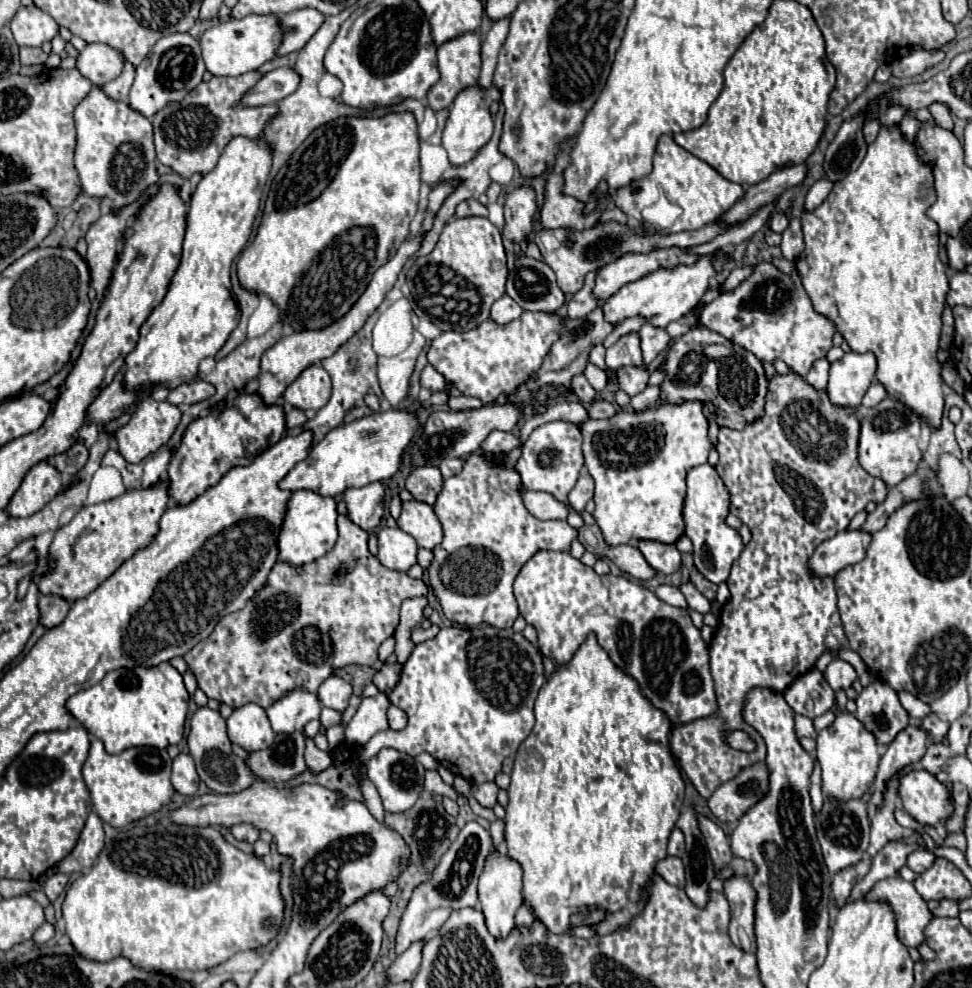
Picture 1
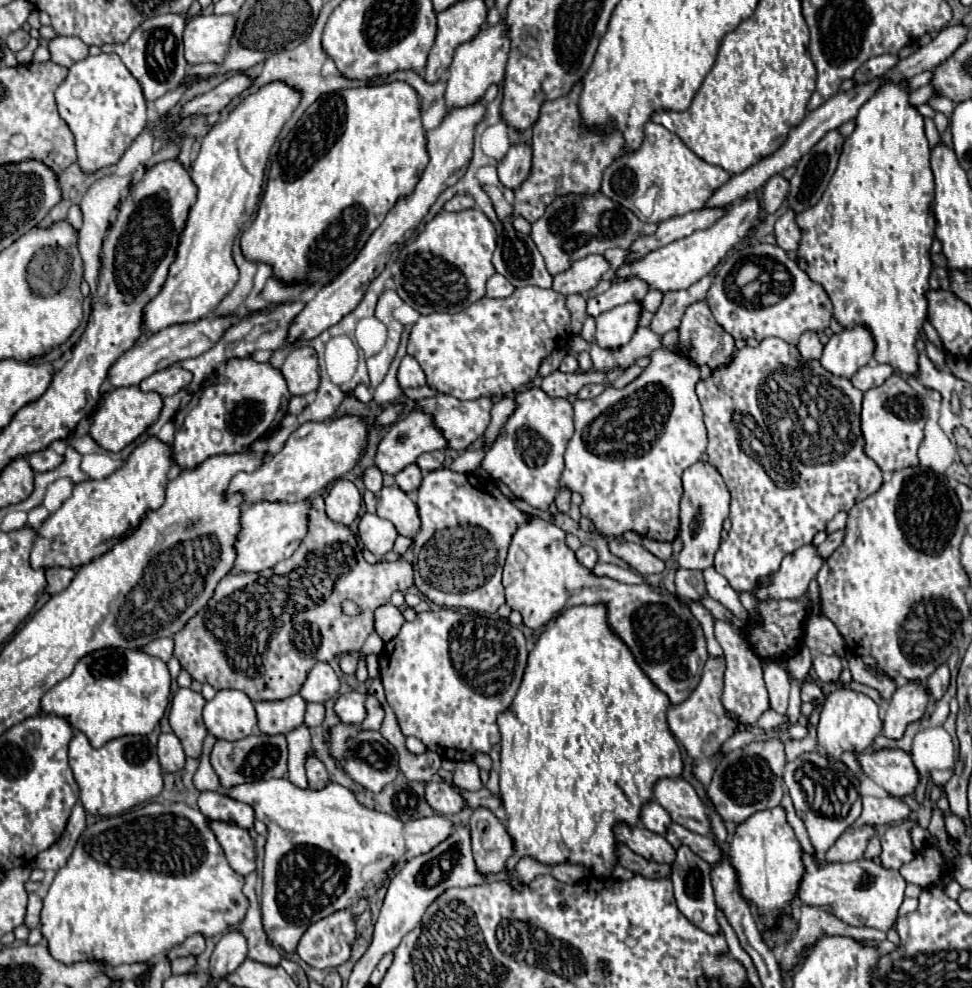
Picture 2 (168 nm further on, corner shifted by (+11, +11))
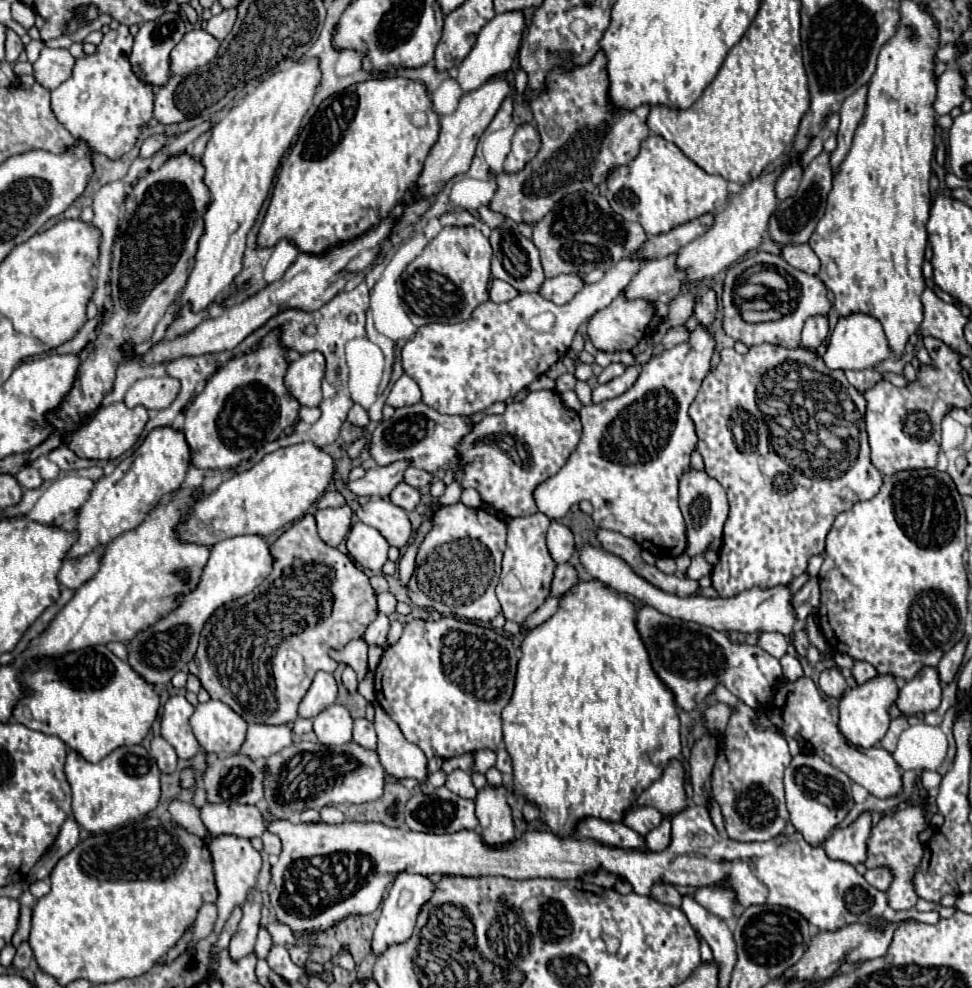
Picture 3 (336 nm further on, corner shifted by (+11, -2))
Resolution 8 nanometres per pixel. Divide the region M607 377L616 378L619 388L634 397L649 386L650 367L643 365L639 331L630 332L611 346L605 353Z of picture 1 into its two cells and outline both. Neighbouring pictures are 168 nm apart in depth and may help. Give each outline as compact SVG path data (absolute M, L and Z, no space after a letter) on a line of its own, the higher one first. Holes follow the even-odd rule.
M639 331L620 336L617 342L607 347L605 355L605 366L609 370L631 365L643 365Z
M631 365L614 370L605 369L607 377L616 378L619 388L628 396L634 397L649 386L650 367L645 365Z

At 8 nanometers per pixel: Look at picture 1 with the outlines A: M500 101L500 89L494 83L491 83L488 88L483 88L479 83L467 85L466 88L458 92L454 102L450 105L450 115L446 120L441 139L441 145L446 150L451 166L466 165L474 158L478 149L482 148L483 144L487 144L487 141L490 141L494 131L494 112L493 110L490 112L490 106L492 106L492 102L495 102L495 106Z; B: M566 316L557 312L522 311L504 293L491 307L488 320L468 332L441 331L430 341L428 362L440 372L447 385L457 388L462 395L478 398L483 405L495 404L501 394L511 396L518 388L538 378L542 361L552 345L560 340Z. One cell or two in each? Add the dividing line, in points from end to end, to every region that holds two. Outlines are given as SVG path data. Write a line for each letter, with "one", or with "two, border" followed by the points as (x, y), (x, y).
A: one
B: two, border (523, 311), (519, 316), (505, 323), (498, 323), (489, 318)

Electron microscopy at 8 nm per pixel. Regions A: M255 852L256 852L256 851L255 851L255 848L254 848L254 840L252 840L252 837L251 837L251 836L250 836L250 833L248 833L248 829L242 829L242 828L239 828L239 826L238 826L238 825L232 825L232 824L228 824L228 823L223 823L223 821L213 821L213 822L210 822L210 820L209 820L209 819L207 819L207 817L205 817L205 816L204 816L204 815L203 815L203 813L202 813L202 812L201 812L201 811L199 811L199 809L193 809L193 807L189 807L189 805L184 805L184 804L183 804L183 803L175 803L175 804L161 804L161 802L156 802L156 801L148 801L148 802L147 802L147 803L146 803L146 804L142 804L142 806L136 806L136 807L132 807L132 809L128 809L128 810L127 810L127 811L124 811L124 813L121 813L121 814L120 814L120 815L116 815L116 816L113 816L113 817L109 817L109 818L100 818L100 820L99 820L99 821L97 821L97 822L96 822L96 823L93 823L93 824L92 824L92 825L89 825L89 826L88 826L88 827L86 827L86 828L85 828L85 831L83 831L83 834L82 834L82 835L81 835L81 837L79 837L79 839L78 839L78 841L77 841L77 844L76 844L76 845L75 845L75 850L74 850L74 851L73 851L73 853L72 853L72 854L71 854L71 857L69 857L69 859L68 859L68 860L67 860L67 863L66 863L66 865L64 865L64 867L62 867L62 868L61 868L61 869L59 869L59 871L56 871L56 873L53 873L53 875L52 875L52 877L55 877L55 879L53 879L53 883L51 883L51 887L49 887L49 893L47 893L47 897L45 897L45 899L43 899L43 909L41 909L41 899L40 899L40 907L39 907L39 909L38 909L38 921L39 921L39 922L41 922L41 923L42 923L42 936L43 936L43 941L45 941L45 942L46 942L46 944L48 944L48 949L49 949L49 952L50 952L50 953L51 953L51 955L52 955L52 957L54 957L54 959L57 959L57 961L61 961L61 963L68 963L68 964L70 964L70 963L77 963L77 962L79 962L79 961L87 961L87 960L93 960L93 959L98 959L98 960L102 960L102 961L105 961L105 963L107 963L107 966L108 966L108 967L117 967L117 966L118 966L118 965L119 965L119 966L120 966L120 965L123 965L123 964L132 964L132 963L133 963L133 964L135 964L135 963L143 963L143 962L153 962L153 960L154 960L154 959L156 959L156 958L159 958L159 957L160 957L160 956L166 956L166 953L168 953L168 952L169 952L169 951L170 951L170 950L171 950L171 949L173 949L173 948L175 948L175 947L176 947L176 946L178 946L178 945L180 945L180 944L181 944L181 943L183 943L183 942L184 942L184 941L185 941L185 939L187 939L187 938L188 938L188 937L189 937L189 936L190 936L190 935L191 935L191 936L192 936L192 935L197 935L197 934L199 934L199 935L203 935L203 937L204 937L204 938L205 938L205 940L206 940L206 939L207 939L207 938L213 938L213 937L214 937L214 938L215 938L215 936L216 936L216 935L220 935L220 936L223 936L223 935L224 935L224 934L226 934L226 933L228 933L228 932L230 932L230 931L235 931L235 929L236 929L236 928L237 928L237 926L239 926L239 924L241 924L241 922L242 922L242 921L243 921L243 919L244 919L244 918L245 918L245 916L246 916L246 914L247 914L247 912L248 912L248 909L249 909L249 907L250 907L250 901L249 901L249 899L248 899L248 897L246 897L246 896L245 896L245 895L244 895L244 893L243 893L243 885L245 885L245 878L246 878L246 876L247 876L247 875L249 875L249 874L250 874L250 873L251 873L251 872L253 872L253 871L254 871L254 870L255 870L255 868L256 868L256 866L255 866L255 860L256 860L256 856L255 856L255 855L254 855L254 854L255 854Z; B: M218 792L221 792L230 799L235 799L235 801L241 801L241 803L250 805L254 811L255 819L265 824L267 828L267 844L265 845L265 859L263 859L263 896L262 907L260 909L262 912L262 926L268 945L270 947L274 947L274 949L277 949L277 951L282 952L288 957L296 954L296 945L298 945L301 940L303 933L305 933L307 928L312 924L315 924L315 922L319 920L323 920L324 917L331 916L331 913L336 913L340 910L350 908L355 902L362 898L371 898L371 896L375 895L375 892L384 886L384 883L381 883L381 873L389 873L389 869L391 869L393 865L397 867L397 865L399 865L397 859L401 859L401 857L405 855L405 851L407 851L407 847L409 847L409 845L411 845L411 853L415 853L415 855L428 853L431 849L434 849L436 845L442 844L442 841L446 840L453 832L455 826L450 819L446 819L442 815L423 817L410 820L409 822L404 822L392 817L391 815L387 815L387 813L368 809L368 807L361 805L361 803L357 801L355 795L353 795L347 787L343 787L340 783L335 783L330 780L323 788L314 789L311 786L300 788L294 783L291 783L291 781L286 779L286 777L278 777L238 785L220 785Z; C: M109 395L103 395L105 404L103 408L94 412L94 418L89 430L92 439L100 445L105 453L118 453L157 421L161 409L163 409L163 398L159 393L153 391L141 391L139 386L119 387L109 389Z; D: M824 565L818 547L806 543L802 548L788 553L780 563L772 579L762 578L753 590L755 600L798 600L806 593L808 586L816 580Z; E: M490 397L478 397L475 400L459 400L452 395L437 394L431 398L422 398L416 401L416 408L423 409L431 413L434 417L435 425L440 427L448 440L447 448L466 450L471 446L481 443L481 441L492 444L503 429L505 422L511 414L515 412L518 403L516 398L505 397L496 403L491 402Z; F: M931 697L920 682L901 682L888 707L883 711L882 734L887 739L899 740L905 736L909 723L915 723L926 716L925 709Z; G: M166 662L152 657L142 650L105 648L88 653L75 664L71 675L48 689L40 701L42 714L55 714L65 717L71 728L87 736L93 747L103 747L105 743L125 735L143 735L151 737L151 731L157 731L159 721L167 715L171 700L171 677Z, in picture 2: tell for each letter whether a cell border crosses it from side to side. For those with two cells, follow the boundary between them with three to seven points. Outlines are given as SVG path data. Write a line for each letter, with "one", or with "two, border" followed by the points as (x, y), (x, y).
A: two, border (210, 822), (210, 828), (223, 849), (228, 864), (235, 871), (245, 876)
B: one
C: one
D: one
E: two, border (492, 403), (489, 409), (490, 418), (484, 431), (483, 440)
F: one
G: one

